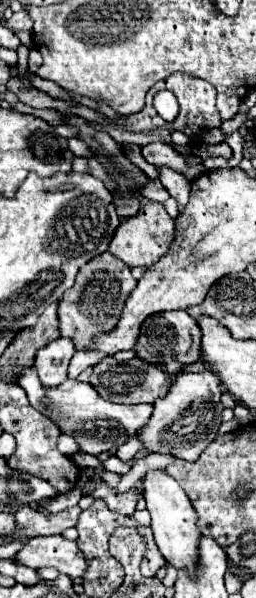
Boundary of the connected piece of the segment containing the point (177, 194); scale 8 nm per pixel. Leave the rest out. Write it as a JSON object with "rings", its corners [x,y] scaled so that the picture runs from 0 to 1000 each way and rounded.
{"rings":[[[656,279],[625,283],[625,303],[648,313],[648,319],[664,323],[664,329],[680,329],[695,336],[695,353],[711,356],[734,339],[734,329],[742,329],[742,303],[719,293],[703,293]]]}

